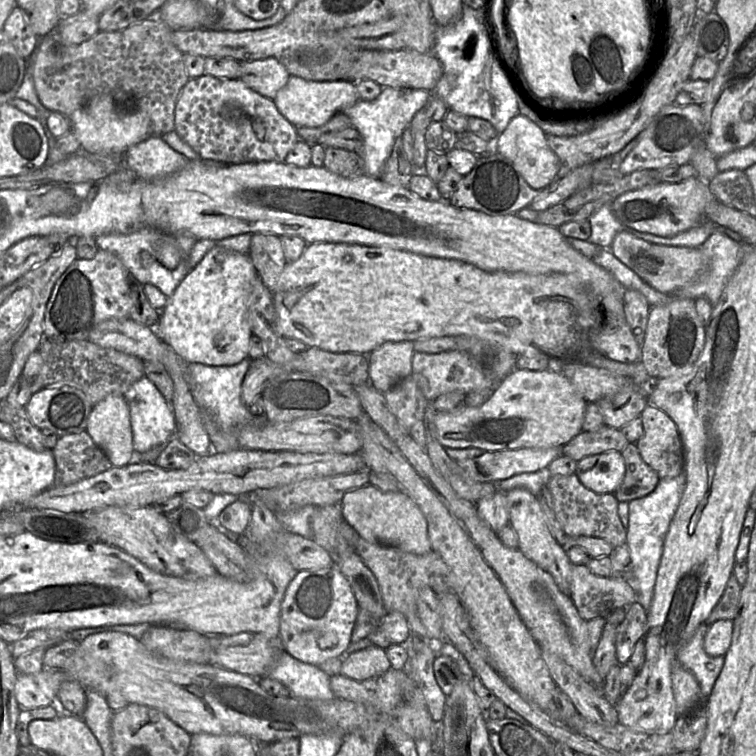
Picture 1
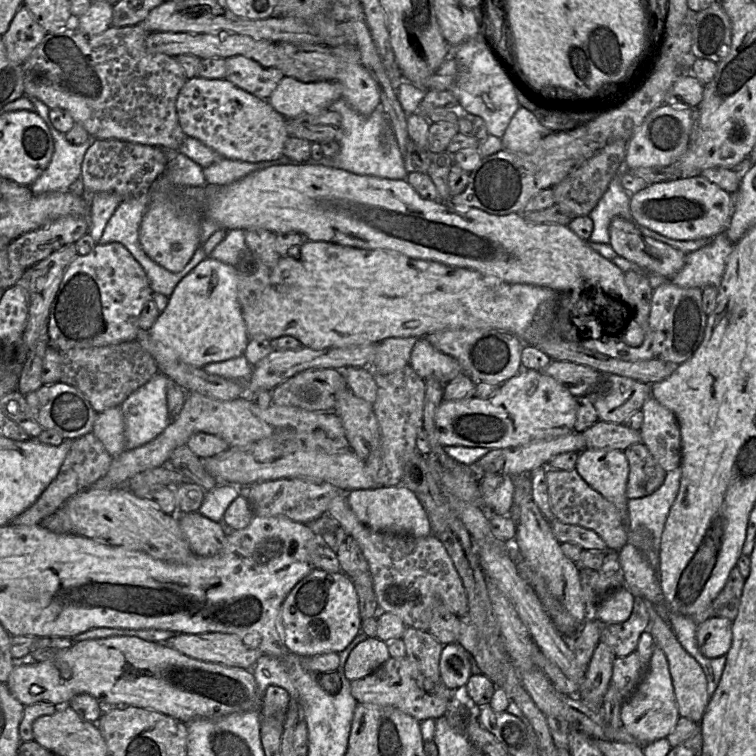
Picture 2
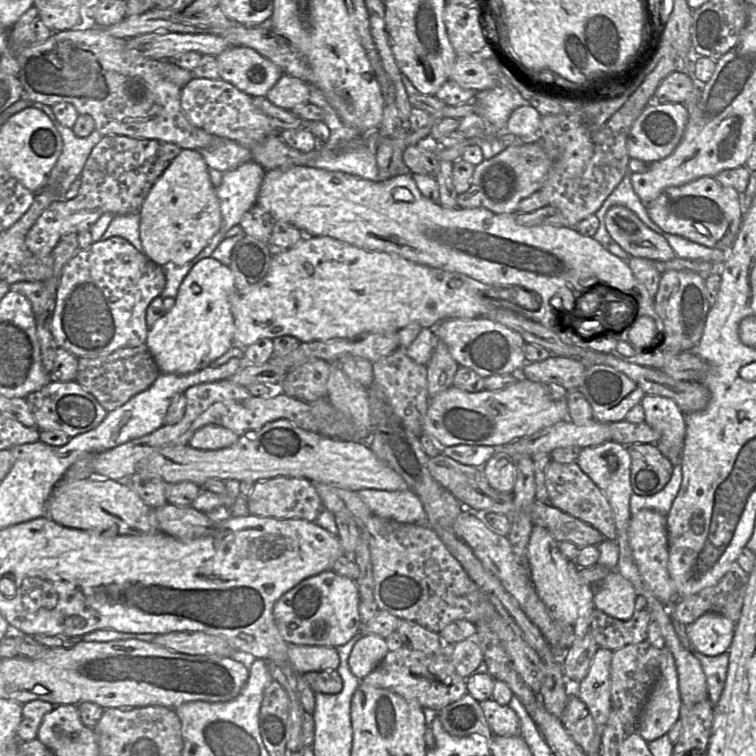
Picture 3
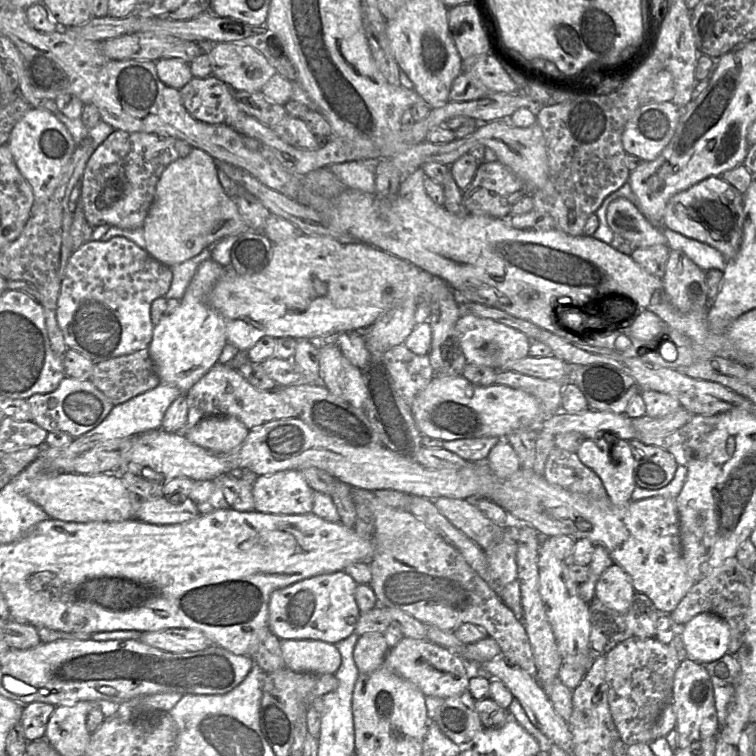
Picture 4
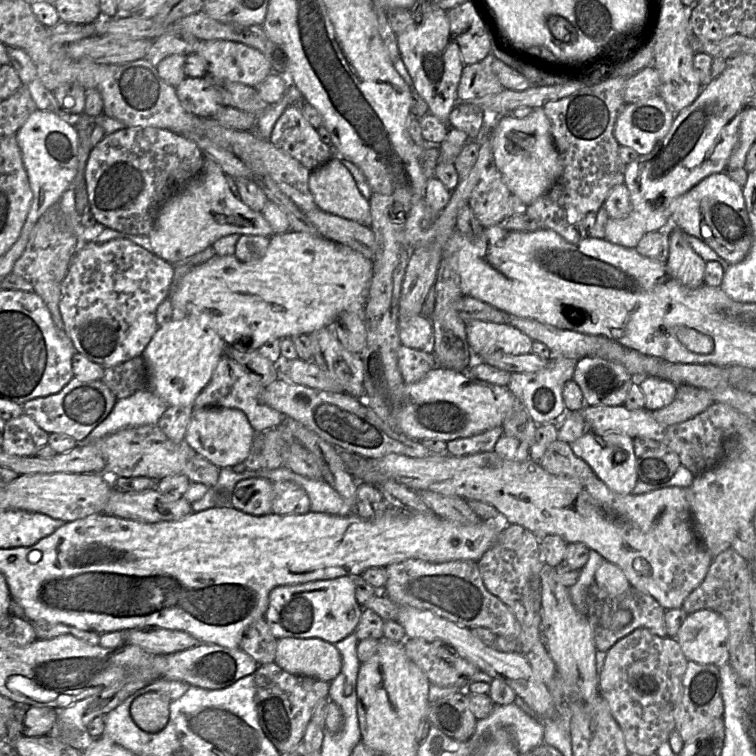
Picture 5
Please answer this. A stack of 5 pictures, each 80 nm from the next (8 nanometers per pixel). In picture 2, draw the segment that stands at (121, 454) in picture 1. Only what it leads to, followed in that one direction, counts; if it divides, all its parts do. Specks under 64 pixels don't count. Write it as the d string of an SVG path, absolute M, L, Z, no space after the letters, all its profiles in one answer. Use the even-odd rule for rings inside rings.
M119 406L98 413L91 433L103 444L112 458L121 454L125 447L125 424Z

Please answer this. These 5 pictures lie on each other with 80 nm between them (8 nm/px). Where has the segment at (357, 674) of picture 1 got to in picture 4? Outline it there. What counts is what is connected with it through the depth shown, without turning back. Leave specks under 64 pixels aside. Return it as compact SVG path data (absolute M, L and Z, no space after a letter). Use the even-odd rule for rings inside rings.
M365 634L359 637L353 659L359 673L371 673L384 665L390 648L383 634Z

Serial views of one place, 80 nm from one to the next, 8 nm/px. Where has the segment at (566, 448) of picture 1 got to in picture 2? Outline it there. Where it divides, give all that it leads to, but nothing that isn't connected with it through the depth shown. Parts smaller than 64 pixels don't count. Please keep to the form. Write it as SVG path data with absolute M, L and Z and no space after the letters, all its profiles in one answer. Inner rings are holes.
M597 421L592 427L582 432L585 449L619 449L641 443L640 430L634 430L624 424Z

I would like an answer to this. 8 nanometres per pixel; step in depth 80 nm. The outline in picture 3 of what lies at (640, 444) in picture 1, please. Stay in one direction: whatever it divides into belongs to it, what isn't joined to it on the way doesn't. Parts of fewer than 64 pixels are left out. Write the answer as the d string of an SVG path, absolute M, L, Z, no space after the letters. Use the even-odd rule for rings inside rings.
M645 394L641 404L645 422L659 434L656 446L674 466L681 464L685 438L685 414L668 397Z

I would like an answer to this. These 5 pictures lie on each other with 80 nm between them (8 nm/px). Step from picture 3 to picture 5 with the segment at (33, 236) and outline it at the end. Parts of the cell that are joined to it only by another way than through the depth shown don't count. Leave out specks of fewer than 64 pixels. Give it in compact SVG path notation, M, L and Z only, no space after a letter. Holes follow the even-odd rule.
M156 127L122 128L103 139L91 150L85 168L89 211L97 223L130 235L147 236L160 207L184 189L202 169L204 155L196 144L171 131Z

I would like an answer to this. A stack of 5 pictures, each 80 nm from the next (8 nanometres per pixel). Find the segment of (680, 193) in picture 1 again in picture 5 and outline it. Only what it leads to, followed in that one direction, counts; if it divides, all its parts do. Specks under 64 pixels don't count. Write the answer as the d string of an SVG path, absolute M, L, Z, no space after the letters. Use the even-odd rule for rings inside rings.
M727 172L715 173L704 178L674 201L671 222L687 235L706 243L730 265L743 261L753 243L752 226L743 197L743 188L731 180Z

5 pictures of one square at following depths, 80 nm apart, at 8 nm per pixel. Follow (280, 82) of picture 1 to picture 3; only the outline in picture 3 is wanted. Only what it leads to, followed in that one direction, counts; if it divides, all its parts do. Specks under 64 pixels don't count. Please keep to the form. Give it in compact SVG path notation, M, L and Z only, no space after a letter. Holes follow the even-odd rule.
M230 46L216 56L220 79L251 97L265 97L283 72L254 49Z

